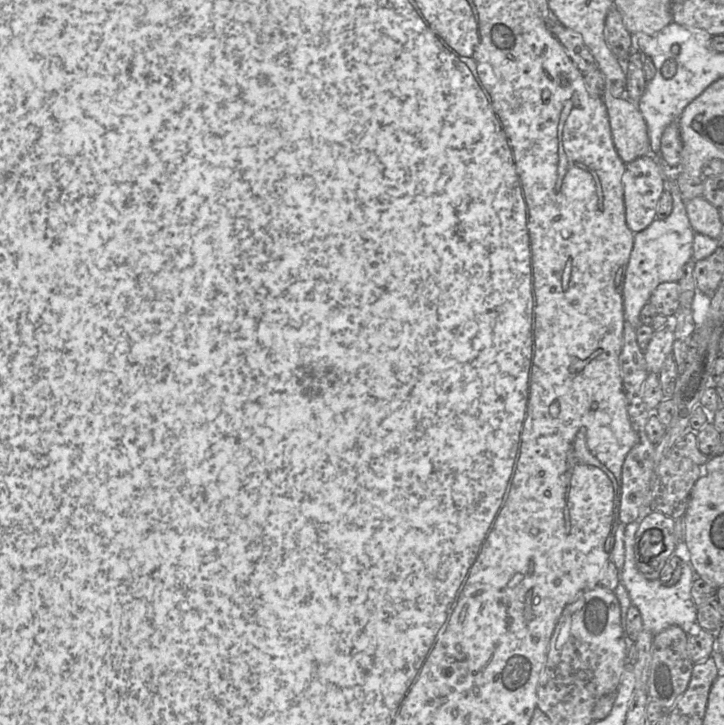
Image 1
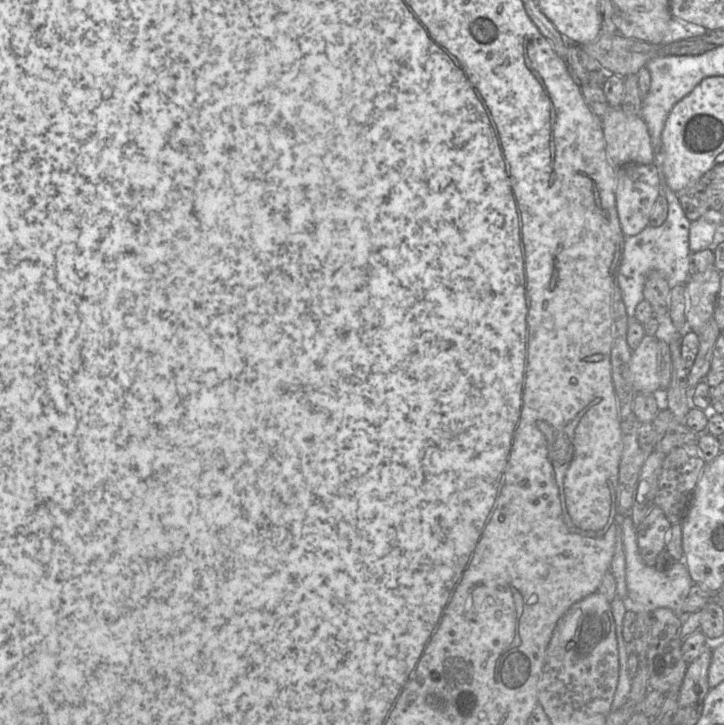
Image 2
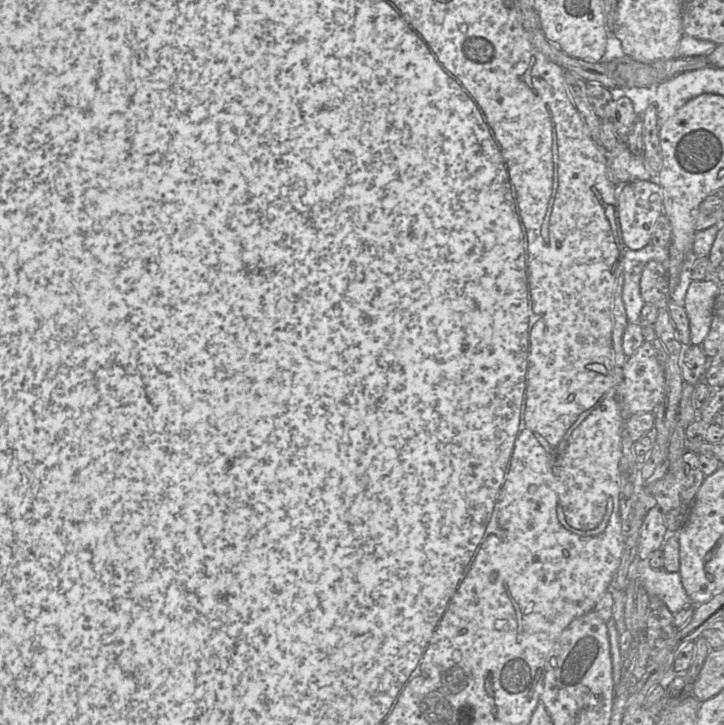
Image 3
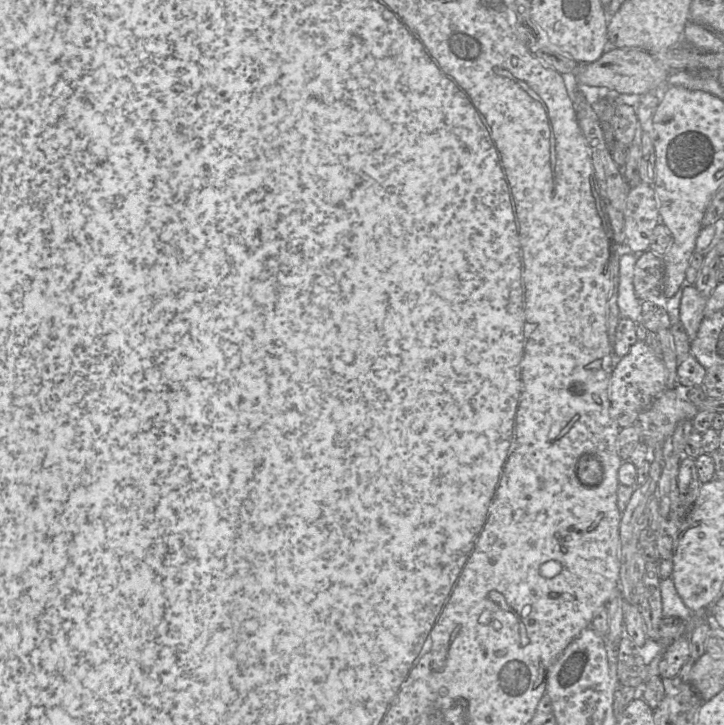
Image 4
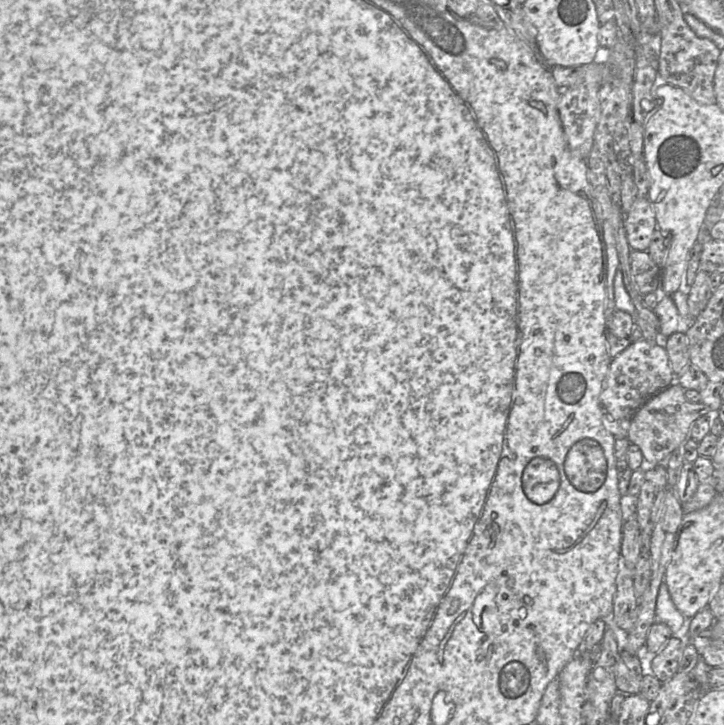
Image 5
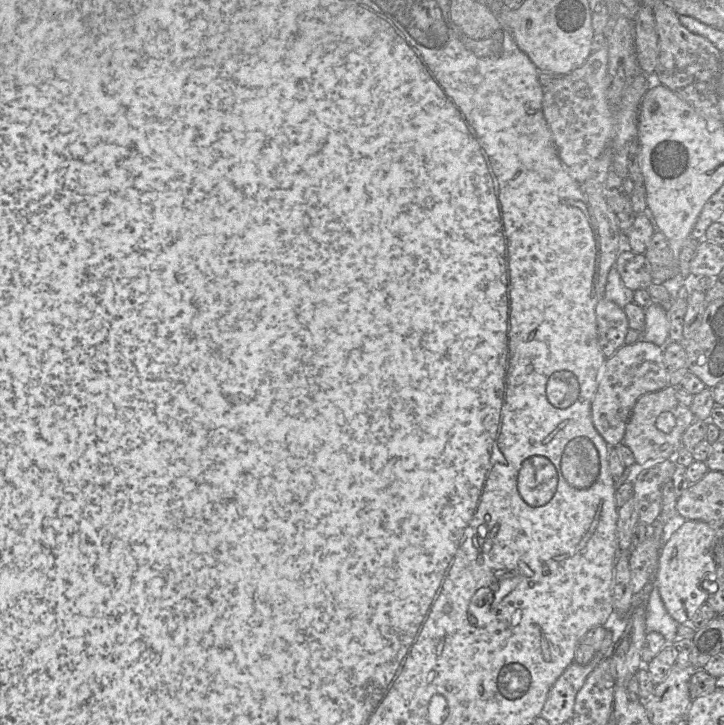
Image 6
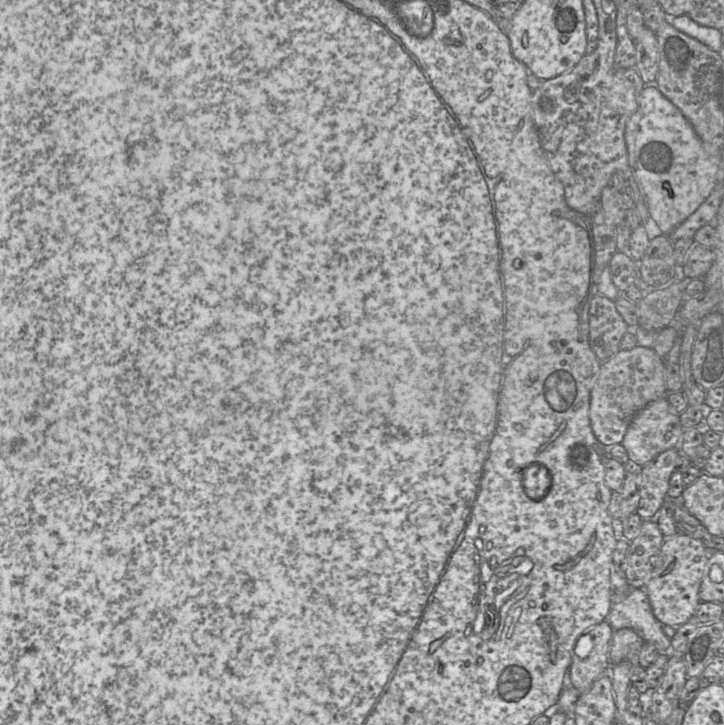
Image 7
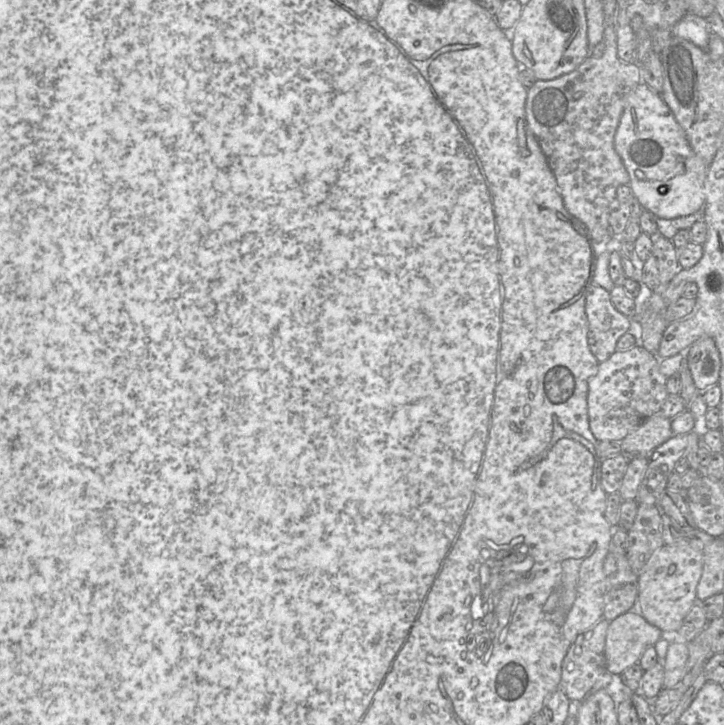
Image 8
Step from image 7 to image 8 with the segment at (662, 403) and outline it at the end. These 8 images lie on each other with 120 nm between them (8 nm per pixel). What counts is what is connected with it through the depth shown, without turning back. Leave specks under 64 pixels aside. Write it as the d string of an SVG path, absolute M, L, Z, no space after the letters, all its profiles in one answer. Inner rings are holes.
M658 412L621 441L622 452L629 457L647 457L672 436L671 419Z

